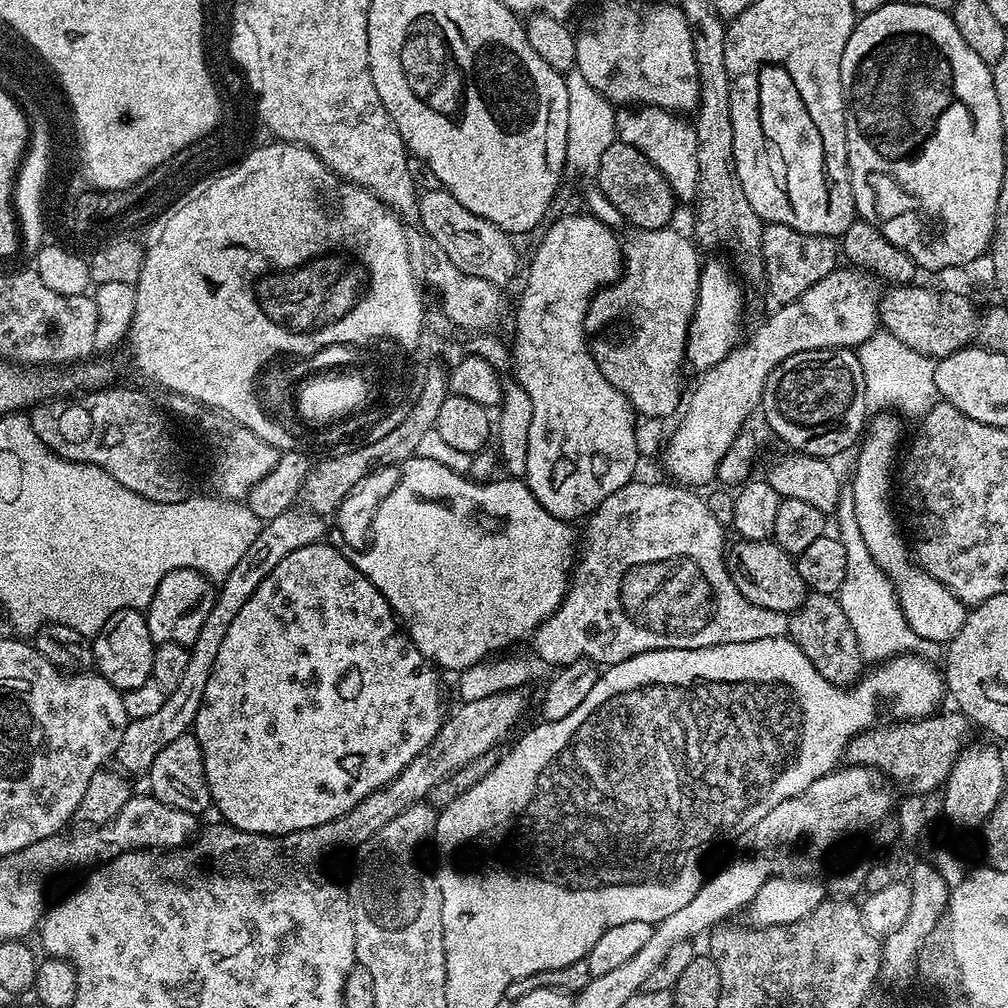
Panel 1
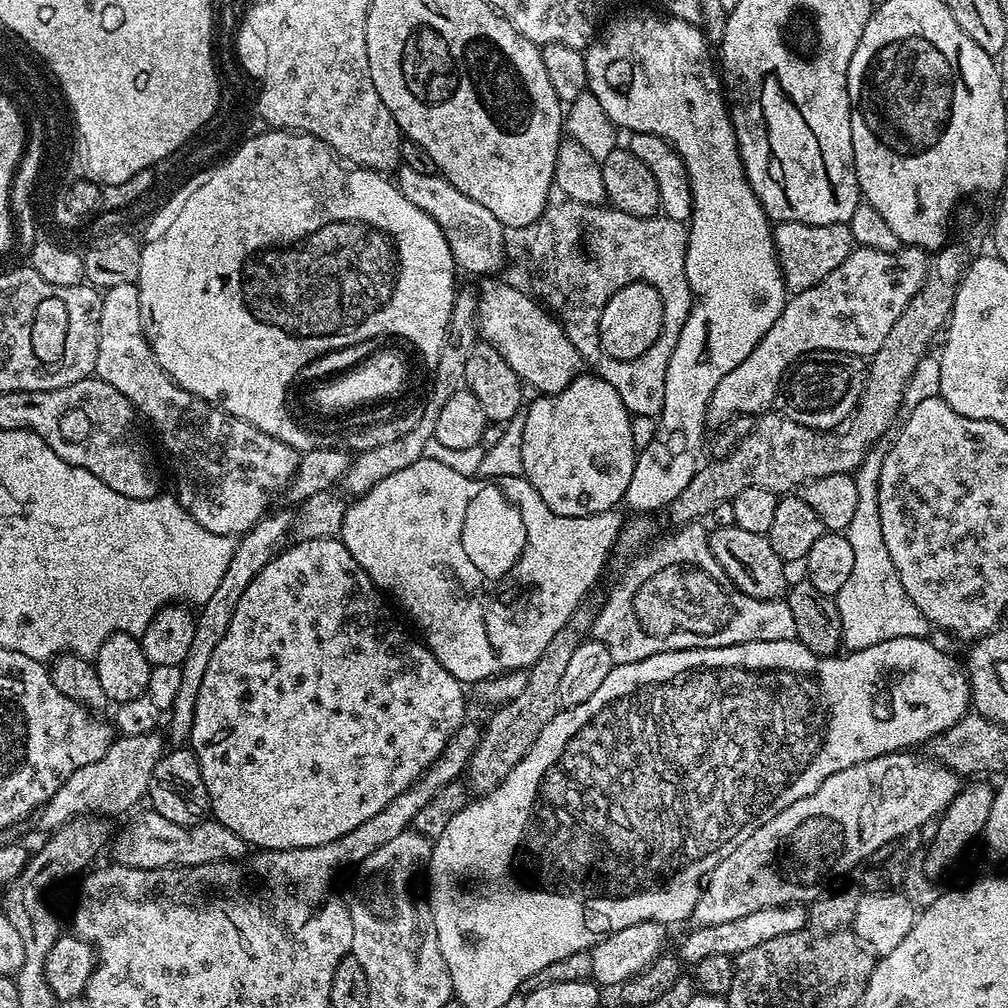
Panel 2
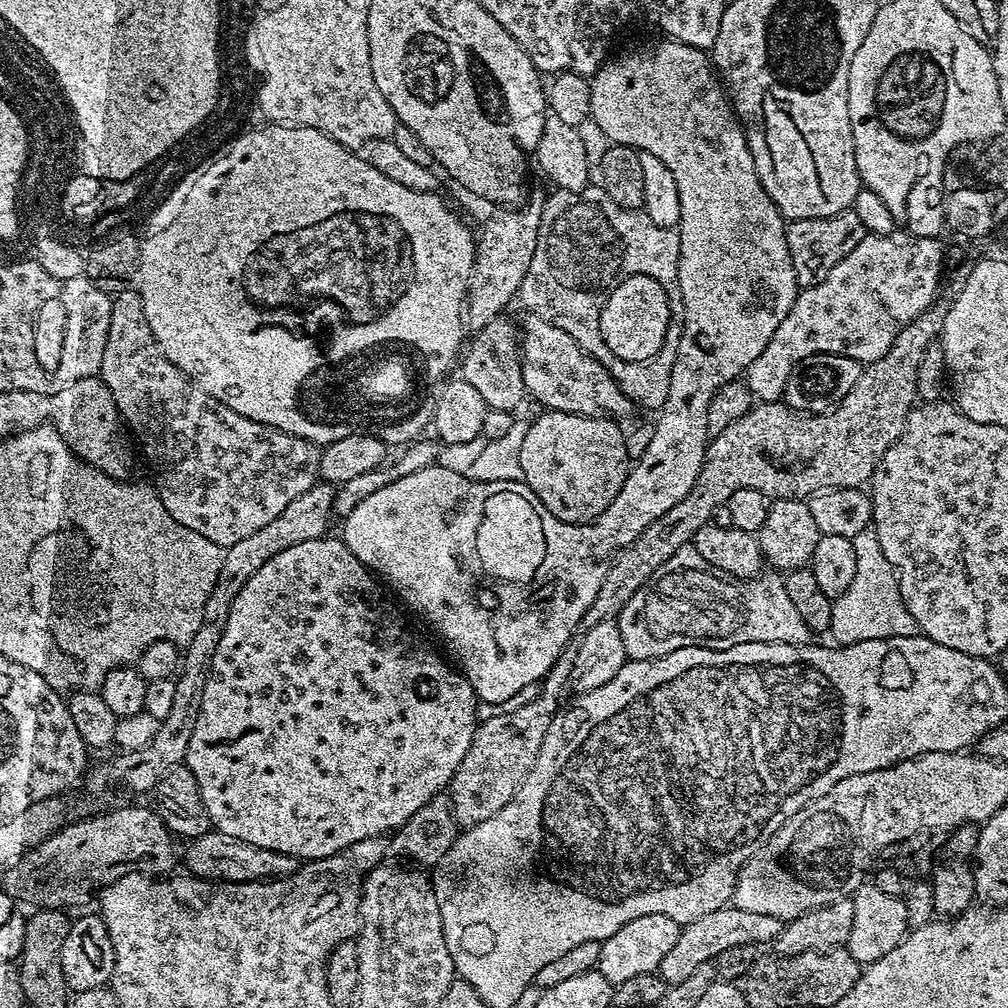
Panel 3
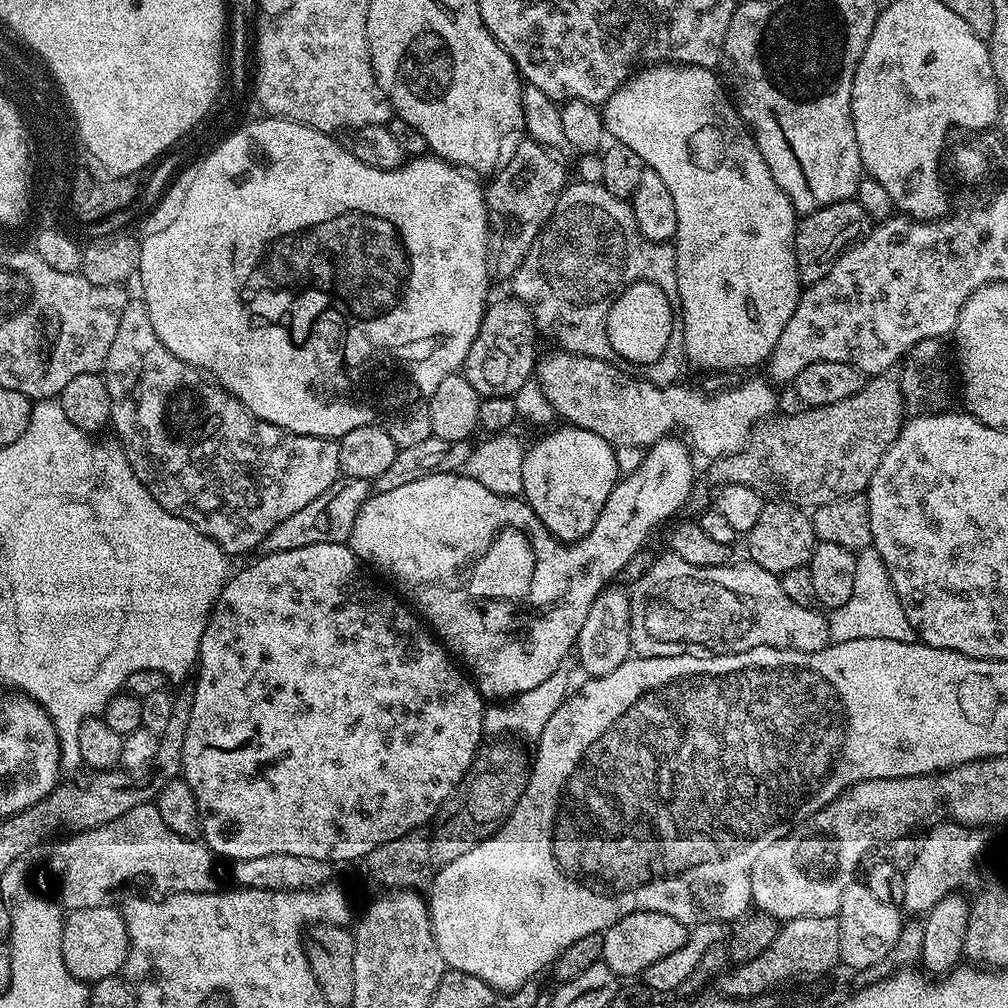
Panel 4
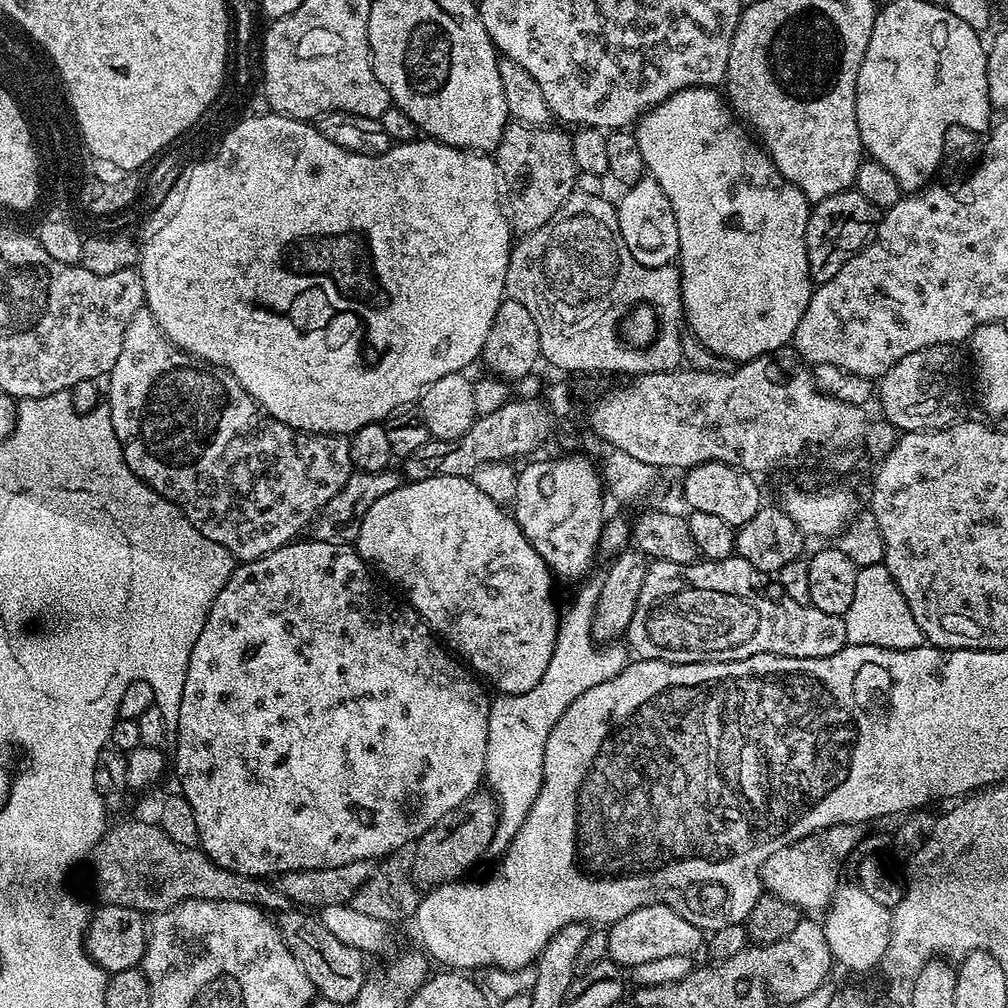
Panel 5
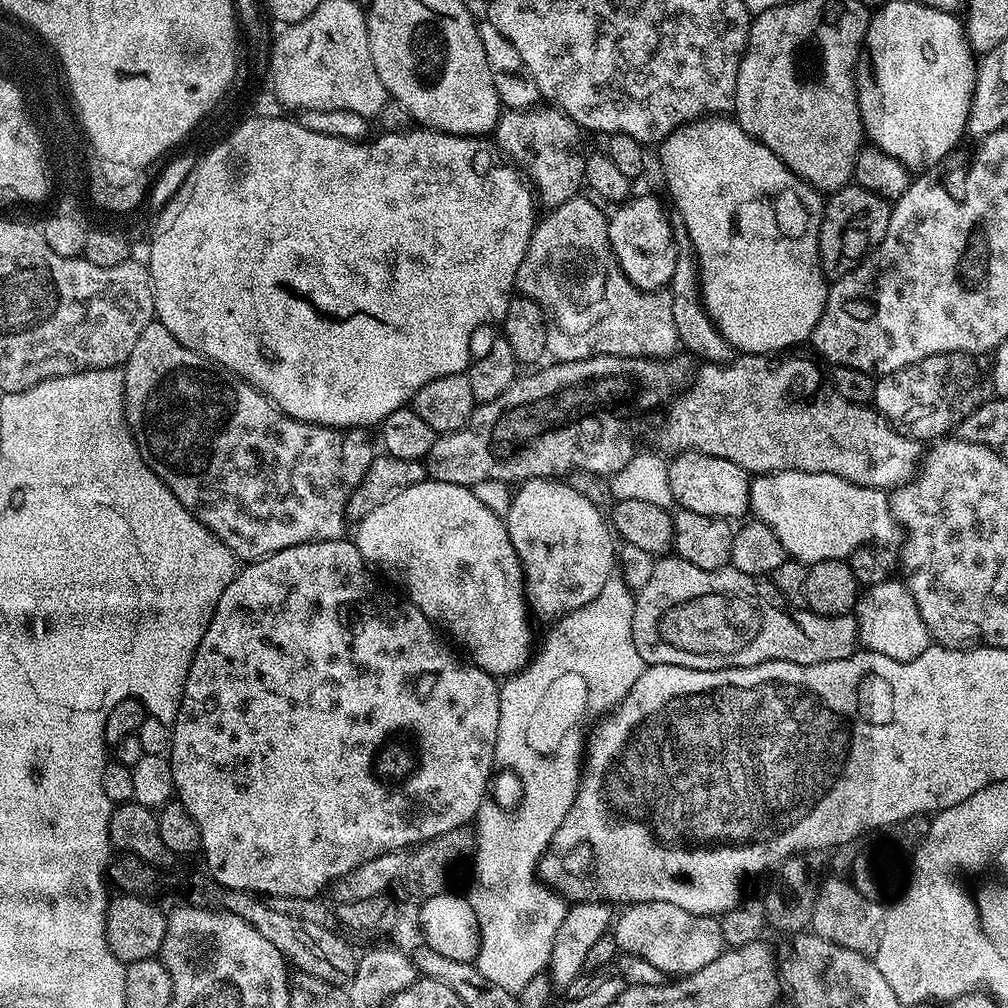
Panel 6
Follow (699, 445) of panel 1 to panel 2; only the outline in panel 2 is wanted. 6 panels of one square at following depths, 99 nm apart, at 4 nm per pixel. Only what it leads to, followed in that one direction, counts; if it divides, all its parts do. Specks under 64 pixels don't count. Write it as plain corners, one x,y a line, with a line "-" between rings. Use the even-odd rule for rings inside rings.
902,246
897,252
853,247
842,266
830,270
818,286
795,293
770,330
750,350
746,362
738,362
714,389
708,403
708,424
723,426
735,416
759,417
776,403
780,379
785,370
812,352
845,352
870,358
886,342
890,326
918,294
928,273
928,256
922,248

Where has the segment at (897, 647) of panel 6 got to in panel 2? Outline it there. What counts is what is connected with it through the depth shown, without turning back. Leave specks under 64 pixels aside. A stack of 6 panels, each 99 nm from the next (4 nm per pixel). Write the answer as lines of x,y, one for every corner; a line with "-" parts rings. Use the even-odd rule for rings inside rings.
881,438
868,449
854,473
858,492
858,502
846,535
850,547
854,550
854,567
850,578
842,585
842,590
834,597
838,618
842,622
840,635
843,647
848,652
866,650
866,646
878,646
890,638
925,638
929,635
928,619
910,602
910,594
898,578
894,558
886,550
886,541
882,539
882,518
878,518
878,482
882,478
882,462
888,453
889,441

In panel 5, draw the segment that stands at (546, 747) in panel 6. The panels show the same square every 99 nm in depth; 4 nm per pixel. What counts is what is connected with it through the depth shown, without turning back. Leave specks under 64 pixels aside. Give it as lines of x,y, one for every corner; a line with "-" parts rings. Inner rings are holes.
599,583
588,584
577,594
572,609
563,613
550,666
546,666
546,674
542,674
542,682
538,682
538,686
513,696
500,694
491,701
484,775
498,809
498,823
491,847
493,853
508,851
526,814
530,814
534,806
534,798
538,798
540,787
544,785
546,740
550,738
558,718
562,718
562,714
566,714
570,705
586,694
586,690
614,678
629,663
630,652
623,643
608,642
598,647
598,641
592,636
592,619
599,597

